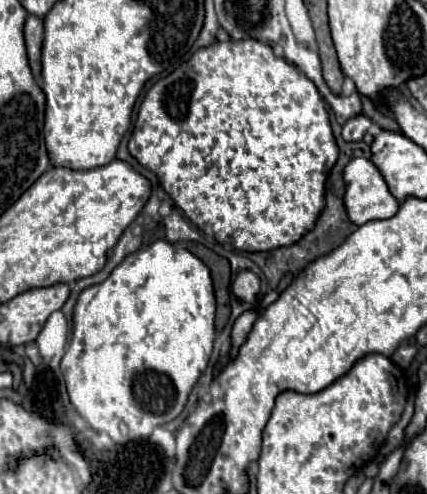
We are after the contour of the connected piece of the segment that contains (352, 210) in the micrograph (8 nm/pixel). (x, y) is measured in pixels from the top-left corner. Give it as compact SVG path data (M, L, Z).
M352 159L344 169L344 181L344 205L352 223L364 225L372 219L390 219L396 215L400 203L388 191L384 177L370 159Z

